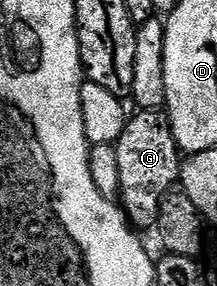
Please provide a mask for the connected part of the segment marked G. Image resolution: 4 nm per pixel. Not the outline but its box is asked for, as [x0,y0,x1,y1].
[115,110,182,229]

